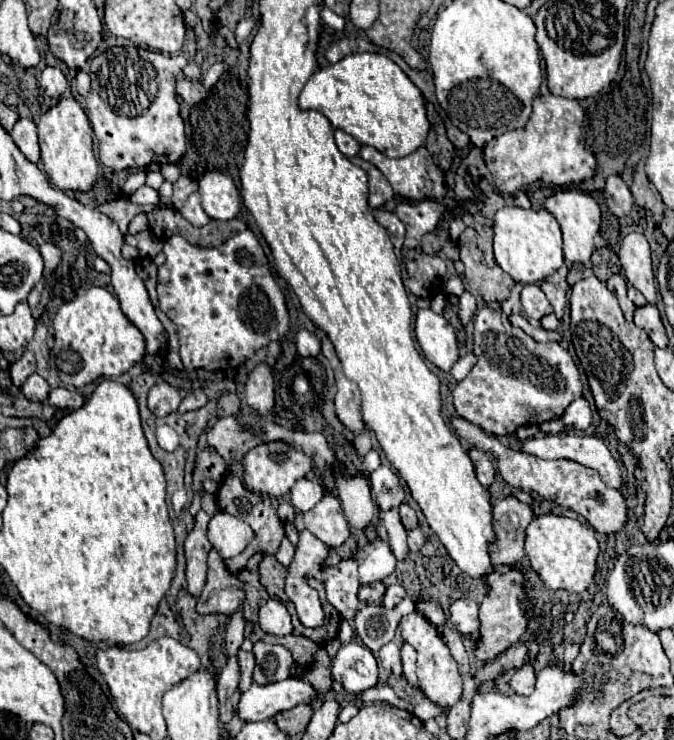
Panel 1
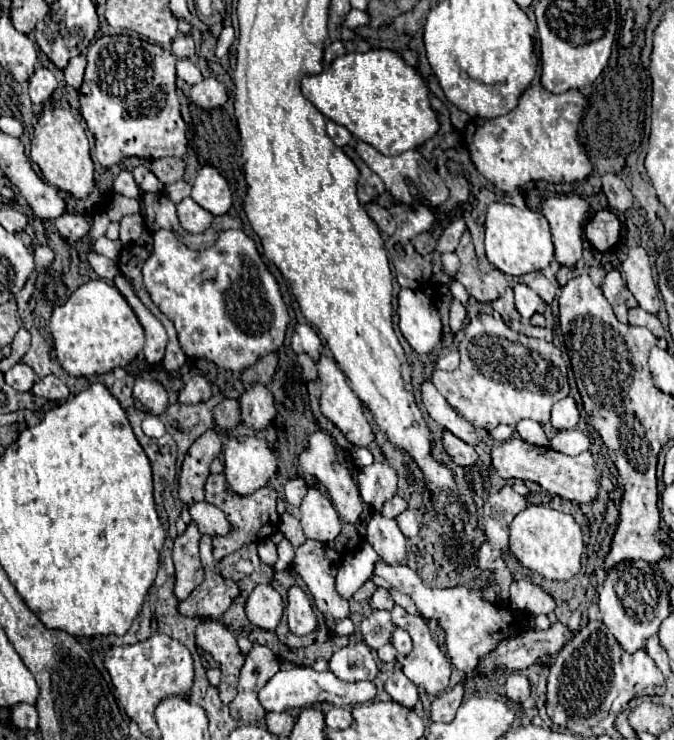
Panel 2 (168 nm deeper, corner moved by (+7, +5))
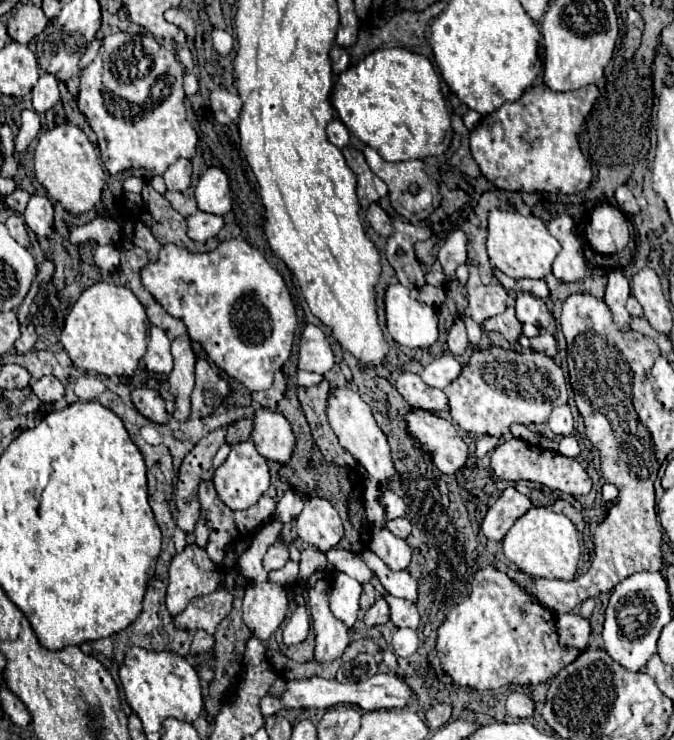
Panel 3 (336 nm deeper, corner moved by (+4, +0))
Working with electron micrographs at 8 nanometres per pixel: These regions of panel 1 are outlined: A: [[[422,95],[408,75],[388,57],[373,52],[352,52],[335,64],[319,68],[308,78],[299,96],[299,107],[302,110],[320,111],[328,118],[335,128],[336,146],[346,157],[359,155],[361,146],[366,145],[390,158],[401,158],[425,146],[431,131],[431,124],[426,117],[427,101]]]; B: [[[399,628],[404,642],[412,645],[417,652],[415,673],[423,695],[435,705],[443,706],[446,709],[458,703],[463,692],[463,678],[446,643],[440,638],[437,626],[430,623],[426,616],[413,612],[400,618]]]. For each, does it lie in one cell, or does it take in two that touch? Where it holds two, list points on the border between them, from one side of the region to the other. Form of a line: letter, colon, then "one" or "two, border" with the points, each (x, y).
A: two, border (335, 129), (341, 128), (345, 130), (360, 146)
B: one

